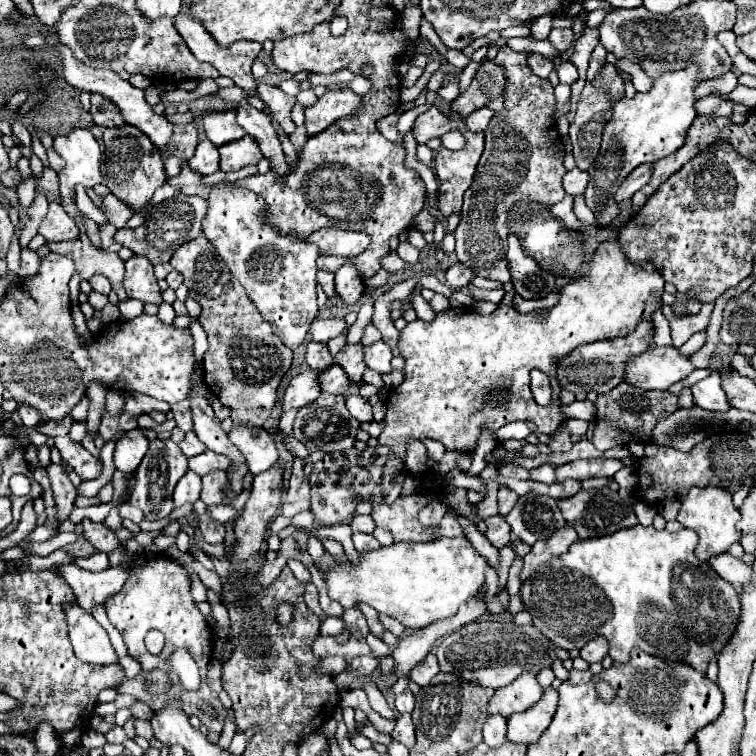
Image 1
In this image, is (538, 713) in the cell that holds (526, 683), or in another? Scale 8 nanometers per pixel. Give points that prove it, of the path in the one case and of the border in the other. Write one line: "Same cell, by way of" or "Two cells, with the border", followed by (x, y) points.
Two cells, with the border (507, 719), (516, 713), (528, 710), (533, 704), (539, 702), (544, 688)

